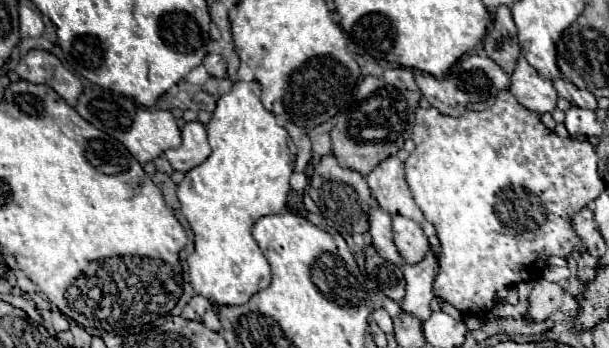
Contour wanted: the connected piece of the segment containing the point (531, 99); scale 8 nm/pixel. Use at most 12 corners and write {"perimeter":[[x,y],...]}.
{"perimeter":[[525,58],[509,92],[537,114],[553,112],[557,92]]}

